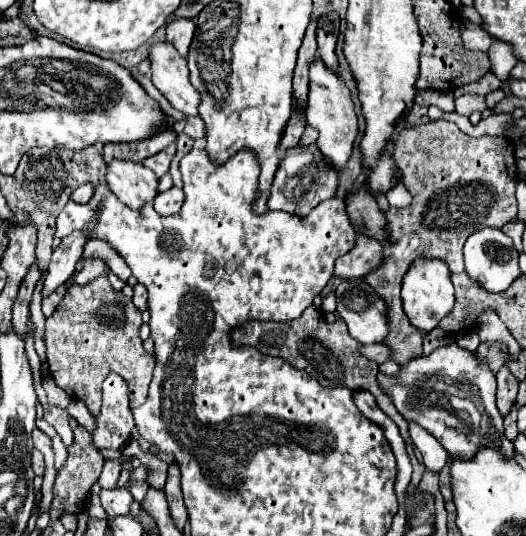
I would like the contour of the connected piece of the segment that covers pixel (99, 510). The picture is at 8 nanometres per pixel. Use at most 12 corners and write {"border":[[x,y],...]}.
{"border":[[90,492],[88,498],[89,515],[106,519],[106,512],[98,496]]}

